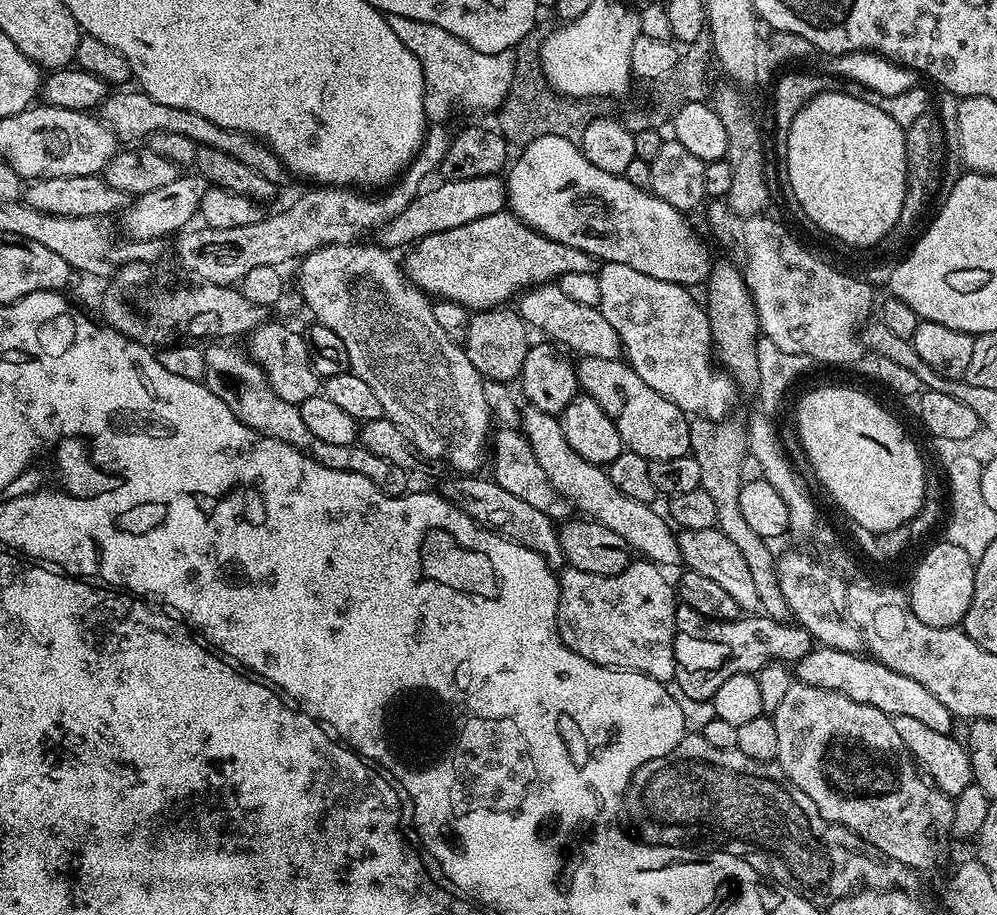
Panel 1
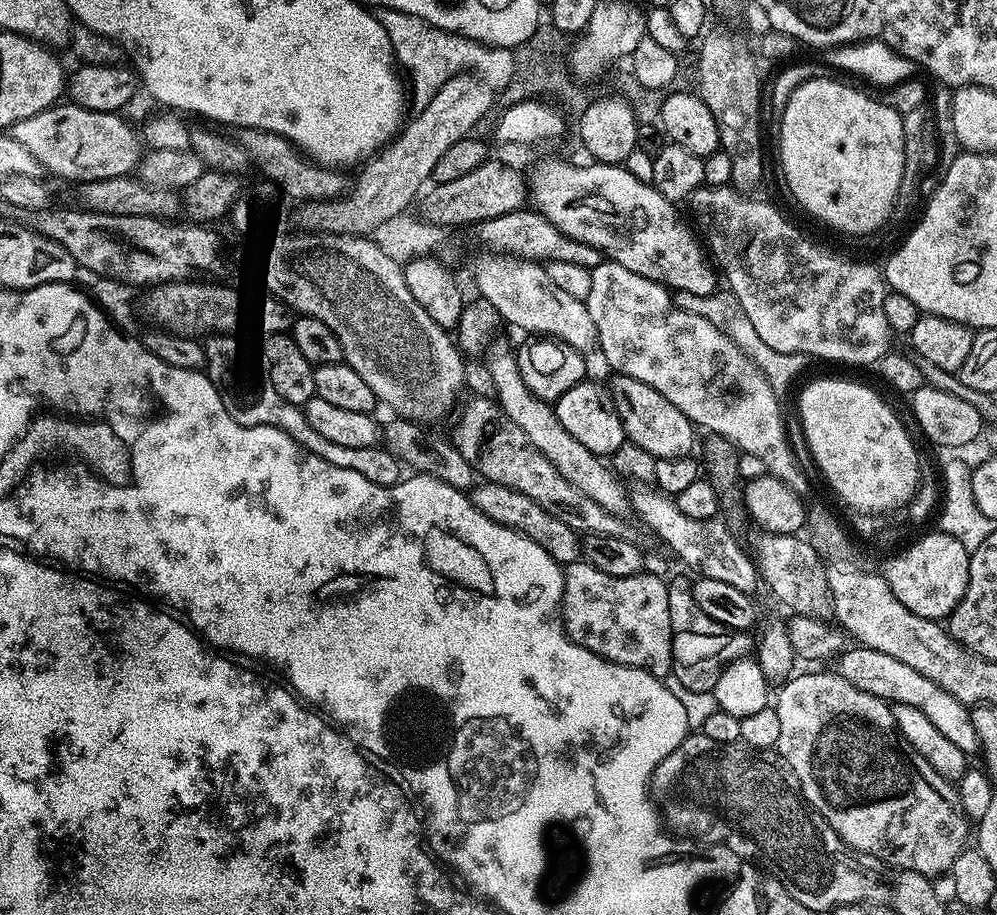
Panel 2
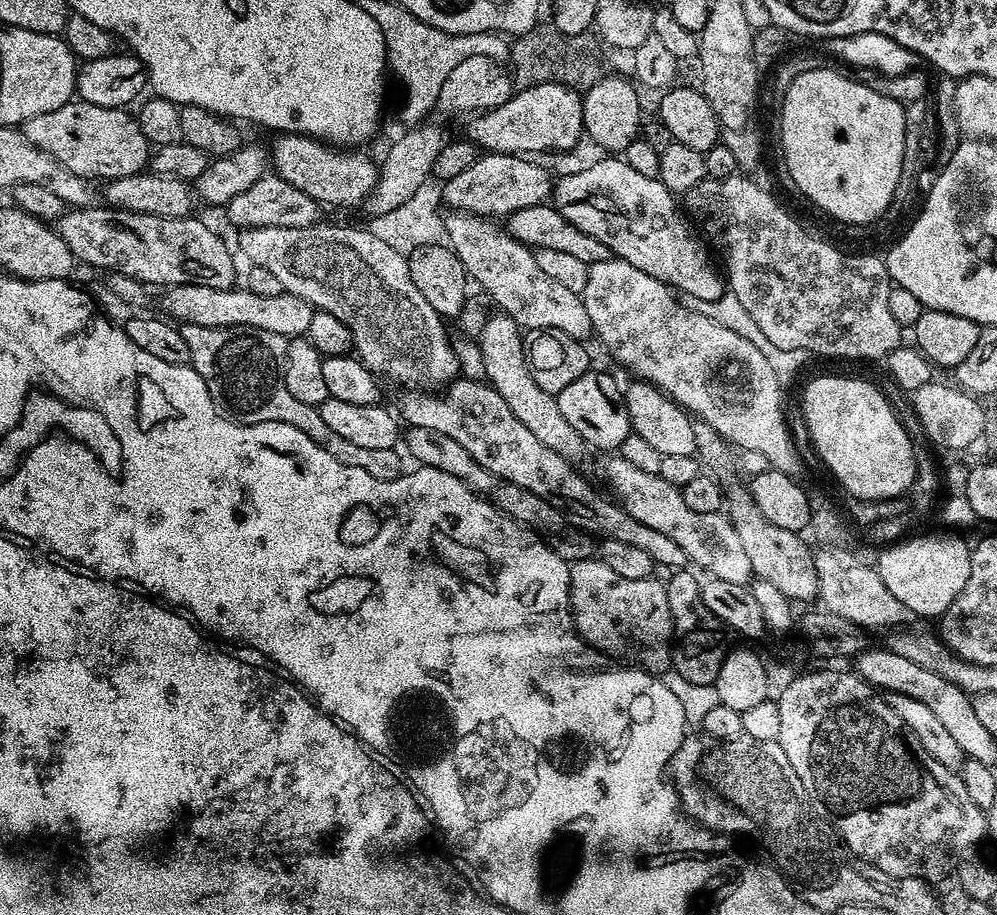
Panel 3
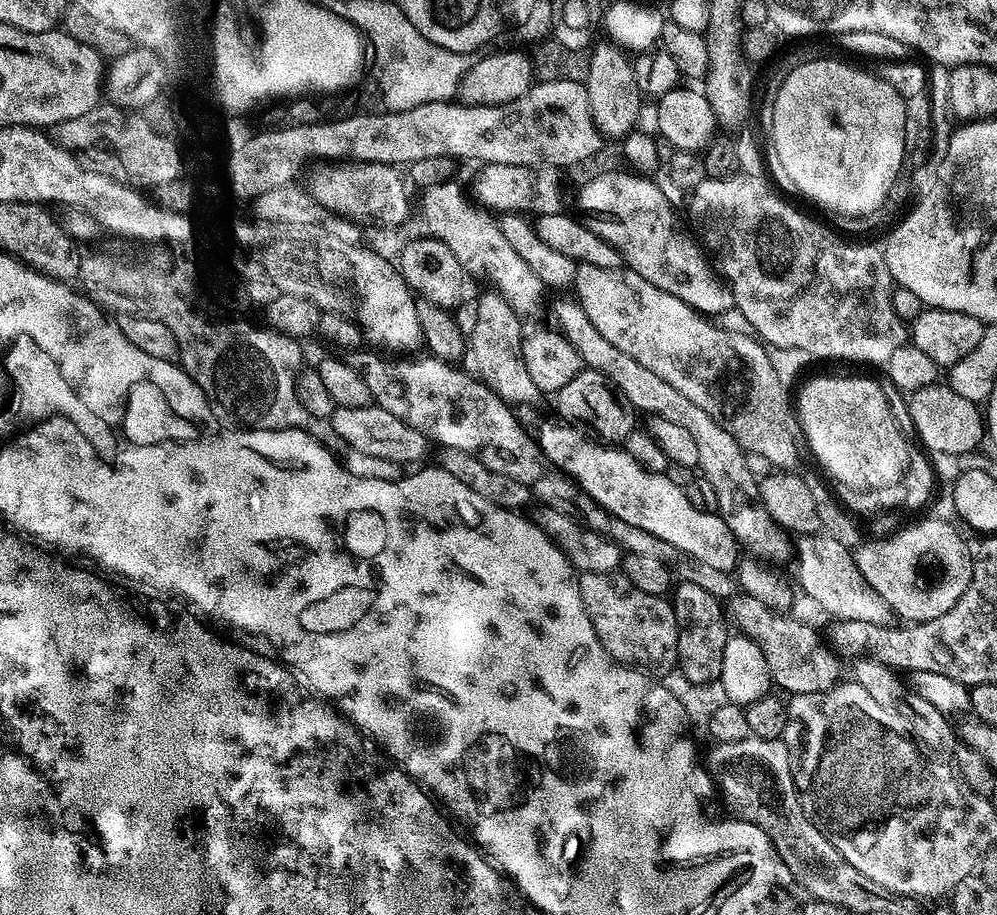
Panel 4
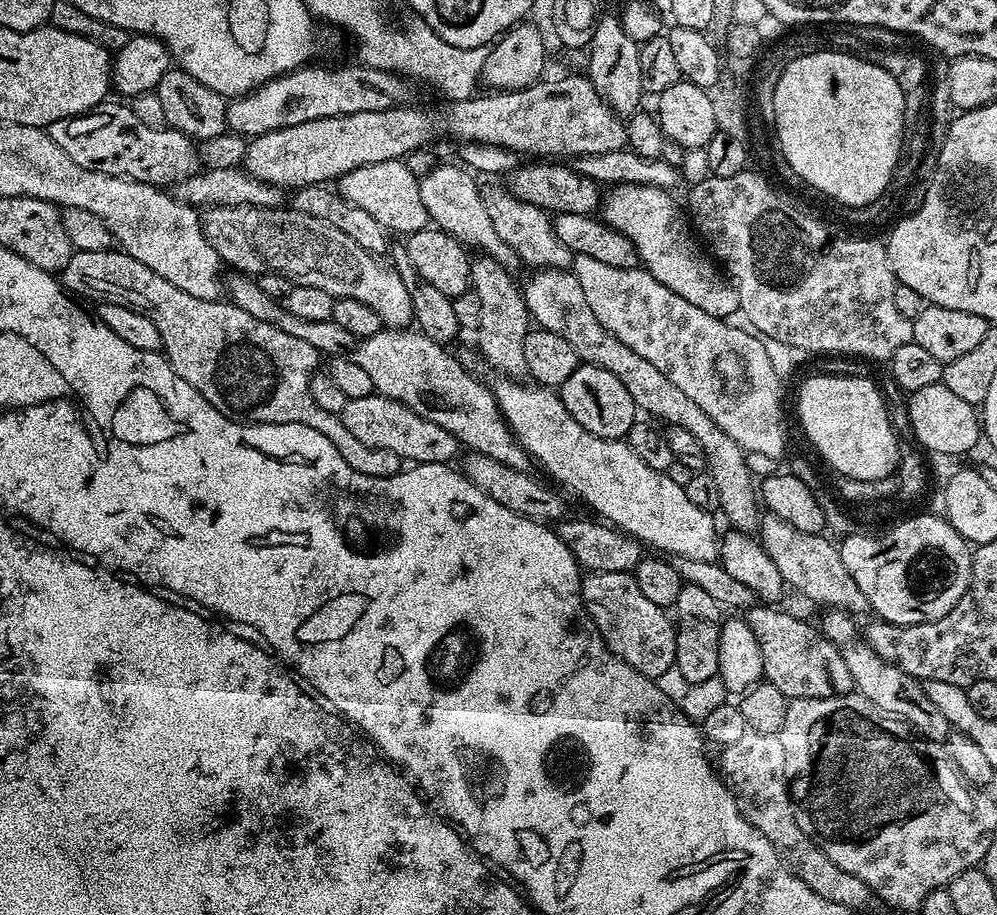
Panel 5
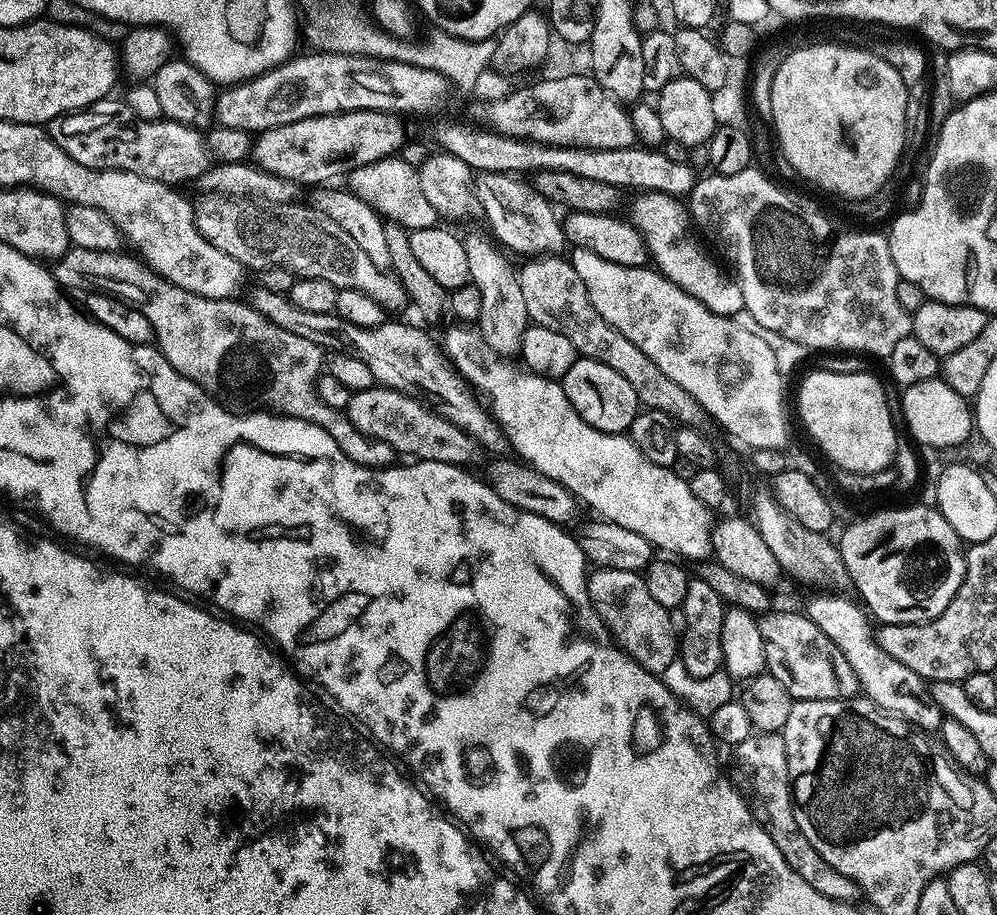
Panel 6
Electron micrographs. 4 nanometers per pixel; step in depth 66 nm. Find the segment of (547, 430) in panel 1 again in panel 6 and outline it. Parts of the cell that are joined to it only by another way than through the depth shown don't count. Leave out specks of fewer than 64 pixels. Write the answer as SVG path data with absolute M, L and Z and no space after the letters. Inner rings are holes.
M472 232L469 236L465 235L463 241L466 262L470 262L470 283L476 287L478 294L482 294L482 314L478 330L498 356L515 357L520 350L522 334L530 327L517 269L514 264L512 268L511 262L507 260L509 257L497 247L491 235L483 236L480 232Z

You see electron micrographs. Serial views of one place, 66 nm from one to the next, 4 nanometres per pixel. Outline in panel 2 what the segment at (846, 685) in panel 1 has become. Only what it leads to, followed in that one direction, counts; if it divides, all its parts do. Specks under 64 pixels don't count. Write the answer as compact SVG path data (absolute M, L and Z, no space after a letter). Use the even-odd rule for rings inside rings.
M848 646L835 657L834 671L866 694L872 694L891 705L914 706L914 710L922 710L930 722L946 739L954 742L958 750L965 754L976 754L980 751L980 739L974 734L974 722L969 705L958 702L952 694L946 694L936 682L918 674L918 670L906 666L906 662L898 662L898 658L890 658L890 654L882 654L882 650L870 650L863 646Z

